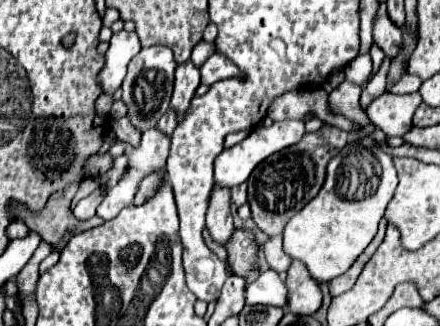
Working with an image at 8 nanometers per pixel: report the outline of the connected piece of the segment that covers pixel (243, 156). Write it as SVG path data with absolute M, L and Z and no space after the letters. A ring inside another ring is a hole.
M283 120L283 122L273 122L267 128L261 128L261 126L253 128L253 132L243 142L235 144L233 148L223 150L217 156L217 160L215 160L215 182L219 186L229 186L229 188L245 182L259 162L263 162L265 158L269 158L271 154L275 154L287 146L293 146L295 142L299 142L303 138L303 134L305 134L305 124L301 120Z

